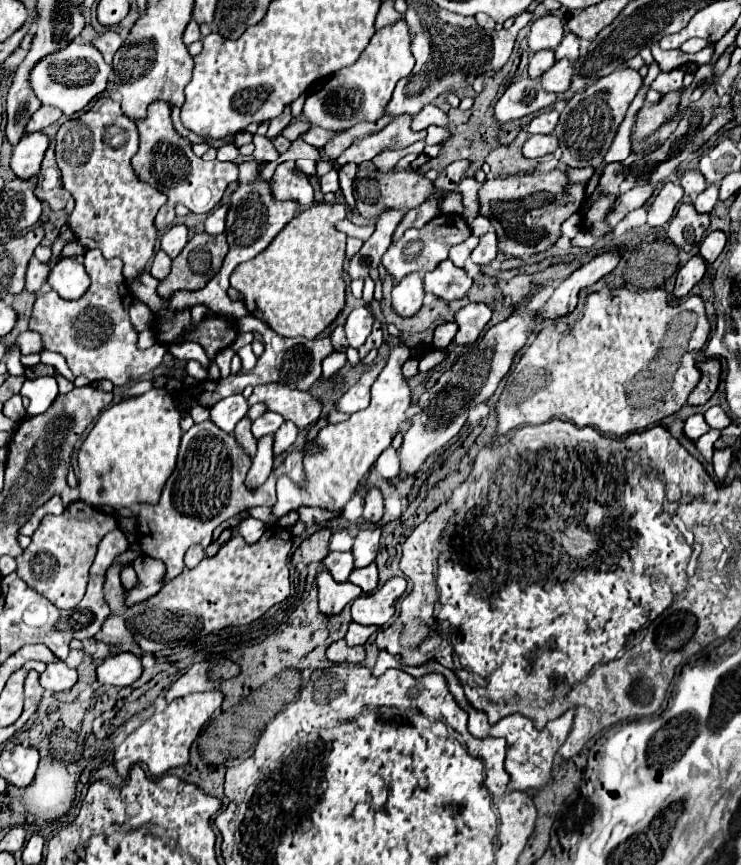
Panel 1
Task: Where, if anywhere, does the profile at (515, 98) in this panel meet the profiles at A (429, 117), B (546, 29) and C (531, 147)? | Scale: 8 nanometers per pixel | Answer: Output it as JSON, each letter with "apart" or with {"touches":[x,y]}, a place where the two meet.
{"A":"apart","B":"apart","C":"apart"}

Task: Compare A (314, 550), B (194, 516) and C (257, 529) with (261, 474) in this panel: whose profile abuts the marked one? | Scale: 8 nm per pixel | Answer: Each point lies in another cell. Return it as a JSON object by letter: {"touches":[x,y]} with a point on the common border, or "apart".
{"A":"apart","B":{"touches":[255,486]},"C":"apart"}

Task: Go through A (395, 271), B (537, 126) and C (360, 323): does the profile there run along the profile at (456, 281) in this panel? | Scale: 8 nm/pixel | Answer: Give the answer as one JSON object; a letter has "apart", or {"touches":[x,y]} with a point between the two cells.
{"A":{"touches":[435,266]},"B":"apart","C":"apart"}

